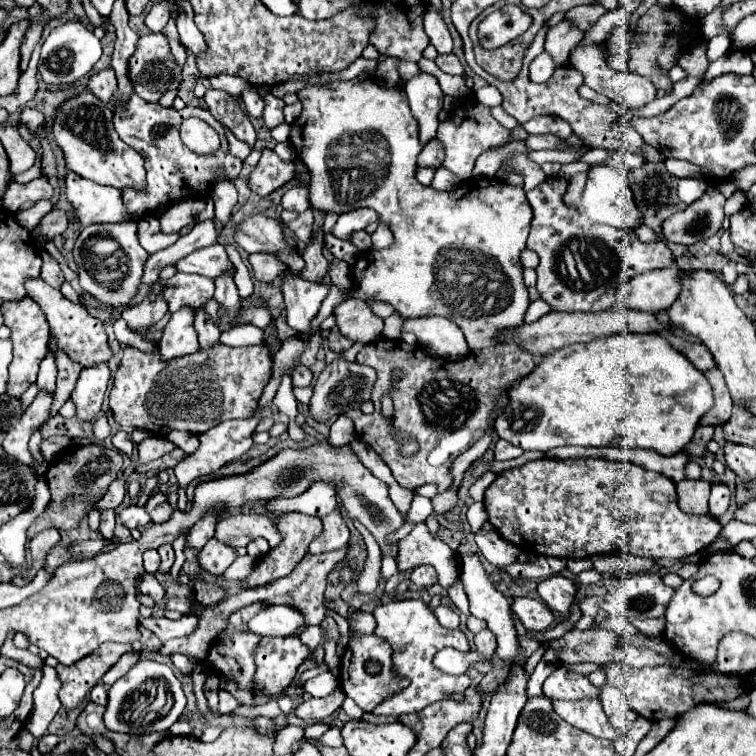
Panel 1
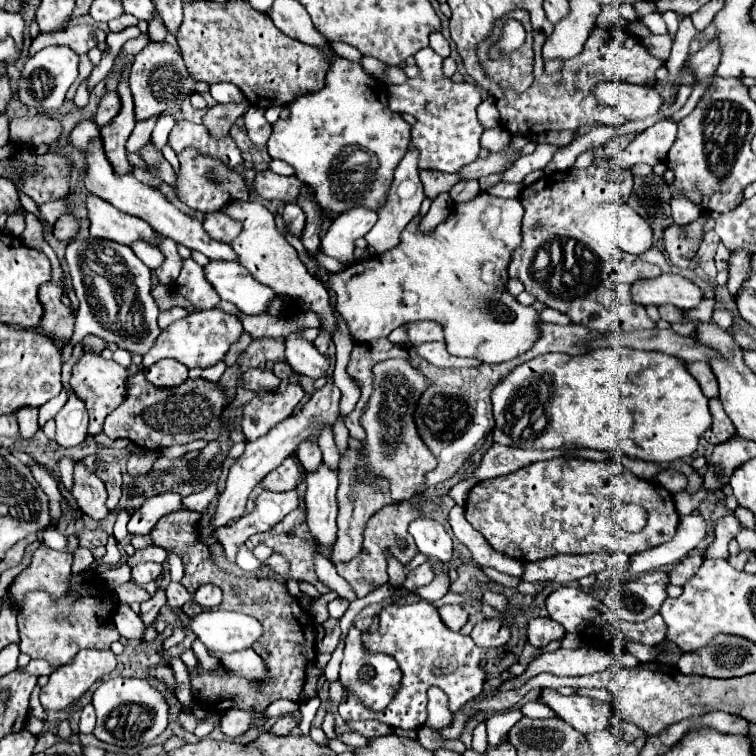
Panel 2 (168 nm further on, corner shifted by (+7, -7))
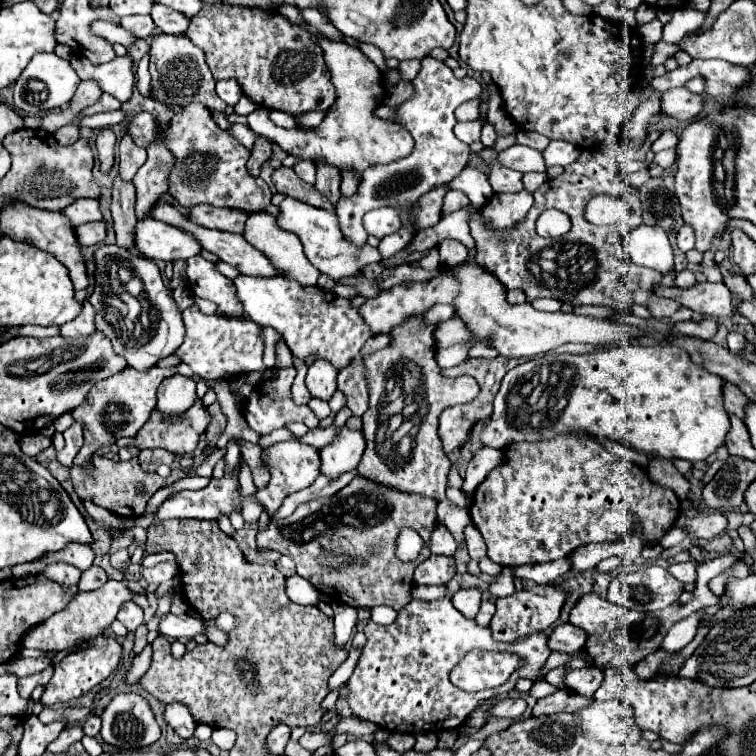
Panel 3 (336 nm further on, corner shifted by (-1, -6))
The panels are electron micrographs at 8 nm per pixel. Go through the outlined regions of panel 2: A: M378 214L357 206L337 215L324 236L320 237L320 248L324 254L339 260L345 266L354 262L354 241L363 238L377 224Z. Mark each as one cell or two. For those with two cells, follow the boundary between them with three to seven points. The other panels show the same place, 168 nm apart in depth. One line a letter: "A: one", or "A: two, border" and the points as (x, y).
A: one

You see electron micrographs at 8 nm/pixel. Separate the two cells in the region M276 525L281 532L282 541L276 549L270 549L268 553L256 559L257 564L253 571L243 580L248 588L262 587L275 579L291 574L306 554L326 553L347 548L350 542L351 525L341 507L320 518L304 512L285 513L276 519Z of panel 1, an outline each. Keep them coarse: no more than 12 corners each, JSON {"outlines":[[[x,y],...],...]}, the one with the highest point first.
{"outlines":[[[341,507],[320,517],[323,530],[307,554],[347,548],[350,522]],[[304,512],[276,519],[282,541],[243,580],[262,587],[291,574],[323,530]]]}

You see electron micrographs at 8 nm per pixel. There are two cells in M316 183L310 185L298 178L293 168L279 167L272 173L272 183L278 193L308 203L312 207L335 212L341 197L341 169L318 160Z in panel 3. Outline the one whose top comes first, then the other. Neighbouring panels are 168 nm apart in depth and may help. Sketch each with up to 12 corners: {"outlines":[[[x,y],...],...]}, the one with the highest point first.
{"outlines":[[[318,160],[316,190],[333,206],[341,197],[341,169]],[[293,168],[272,173],[278,193],[335,212],[326,195],[298,178]]]}

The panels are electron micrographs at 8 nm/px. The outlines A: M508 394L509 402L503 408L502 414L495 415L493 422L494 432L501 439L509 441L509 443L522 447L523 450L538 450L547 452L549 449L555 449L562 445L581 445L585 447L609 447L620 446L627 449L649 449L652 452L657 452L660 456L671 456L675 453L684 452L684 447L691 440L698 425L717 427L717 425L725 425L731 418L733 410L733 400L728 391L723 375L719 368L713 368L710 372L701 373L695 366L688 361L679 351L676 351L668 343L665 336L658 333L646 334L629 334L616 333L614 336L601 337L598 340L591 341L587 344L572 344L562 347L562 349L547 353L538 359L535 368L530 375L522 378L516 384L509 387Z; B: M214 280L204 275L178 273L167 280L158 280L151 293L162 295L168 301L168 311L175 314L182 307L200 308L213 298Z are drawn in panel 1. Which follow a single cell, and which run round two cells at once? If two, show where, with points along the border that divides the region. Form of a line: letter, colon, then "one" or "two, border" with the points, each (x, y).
A: two, border (704, 373), (711, 388), (713, 404), (699, 420), (700, 423)
B: one

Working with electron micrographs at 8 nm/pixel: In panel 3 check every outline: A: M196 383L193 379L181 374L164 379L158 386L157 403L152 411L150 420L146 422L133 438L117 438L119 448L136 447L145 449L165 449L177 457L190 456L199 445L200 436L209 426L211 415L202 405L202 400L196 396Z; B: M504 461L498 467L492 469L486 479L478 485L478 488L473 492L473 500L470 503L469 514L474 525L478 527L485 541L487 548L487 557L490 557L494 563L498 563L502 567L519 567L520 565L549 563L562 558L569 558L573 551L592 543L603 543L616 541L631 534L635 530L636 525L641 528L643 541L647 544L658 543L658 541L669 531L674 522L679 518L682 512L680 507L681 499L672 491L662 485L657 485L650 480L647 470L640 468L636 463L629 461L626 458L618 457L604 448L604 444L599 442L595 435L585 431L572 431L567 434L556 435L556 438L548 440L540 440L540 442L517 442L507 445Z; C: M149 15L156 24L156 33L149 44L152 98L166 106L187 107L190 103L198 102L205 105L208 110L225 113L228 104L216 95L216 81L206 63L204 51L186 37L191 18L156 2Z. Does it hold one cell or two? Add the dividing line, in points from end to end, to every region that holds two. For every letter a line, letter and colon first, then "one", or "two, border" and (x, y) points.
A: two, border (198, 397), (179, 417), (167, 417), (157, 409), (155, 410)
B: one
C: two, border (156, 31), (170, 33), (184, 34)

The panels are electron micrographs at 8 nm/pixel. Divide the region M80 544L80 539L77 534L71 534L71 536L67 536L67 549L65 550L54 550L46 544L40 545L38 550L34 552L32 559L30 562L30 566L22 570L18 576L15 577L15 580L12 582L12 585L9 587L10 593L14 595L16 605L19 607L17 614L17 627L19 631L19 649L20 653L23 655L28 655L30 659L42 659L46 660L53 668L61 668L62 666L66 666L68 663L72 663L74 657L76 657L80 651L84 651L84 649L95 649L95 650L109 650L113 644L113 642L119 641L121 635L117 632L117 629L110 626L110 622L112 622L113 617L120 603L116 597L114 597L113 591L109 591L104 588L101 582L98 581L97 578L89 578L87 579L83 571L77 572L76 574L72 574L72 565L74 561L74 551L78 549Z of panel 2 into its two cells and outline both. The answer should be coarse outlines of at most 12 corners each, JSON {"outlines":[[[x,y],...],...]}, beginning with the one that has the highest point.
{"outlines":[[[78,535],[65,550],[38,547],[9,587],[17,607],[30,591],[68,591]],[[83,571],[55,599],[30,591],[19,649],[53,668],[109,650],[120,603]]]}

